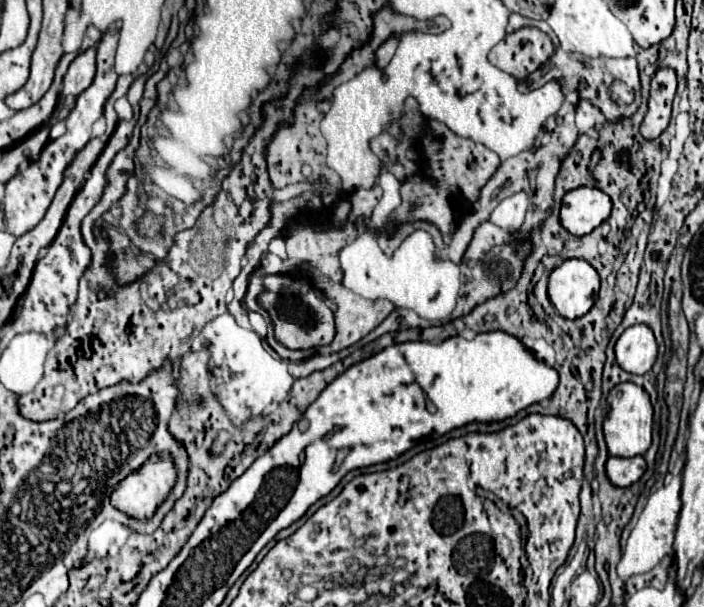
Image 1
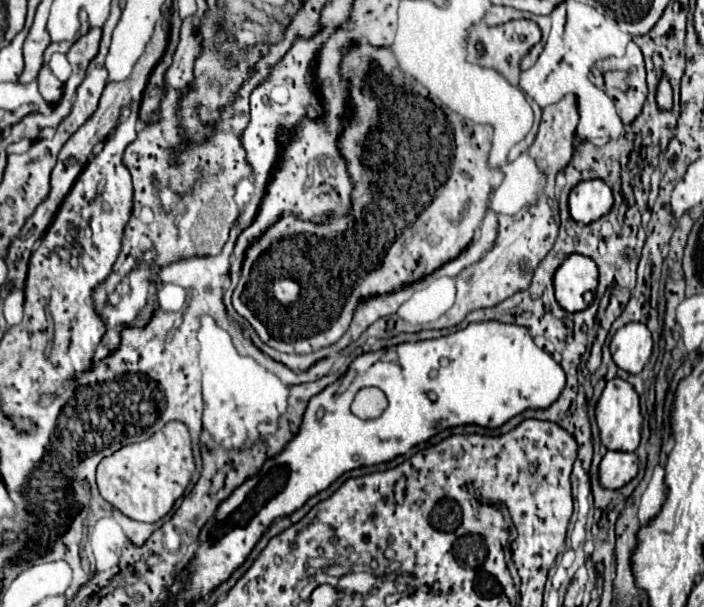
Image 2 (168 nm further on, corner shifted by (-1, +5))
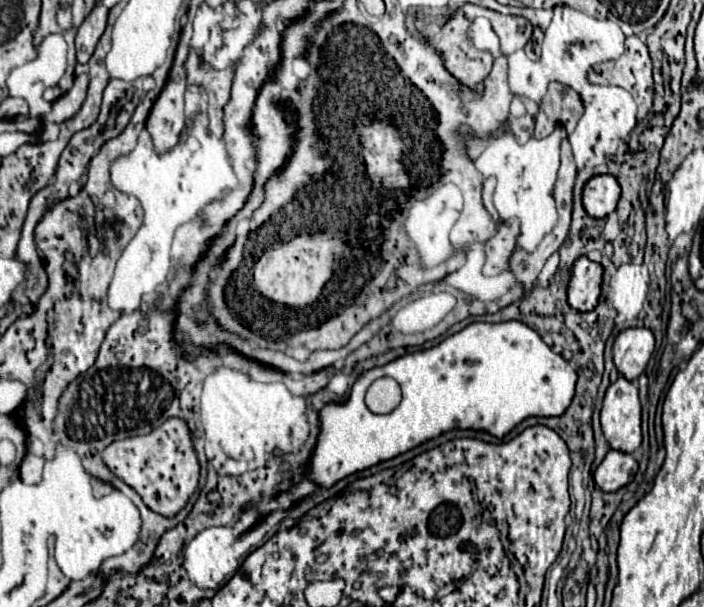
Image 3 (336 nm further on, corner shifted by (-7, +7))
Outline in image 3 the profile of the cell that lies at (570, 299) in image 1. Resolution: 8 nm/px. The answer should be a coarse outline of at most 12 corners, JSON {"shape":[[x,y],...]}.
{"shape":[[578,258],[568,284],[568,304],[594,310],[602,266]]}

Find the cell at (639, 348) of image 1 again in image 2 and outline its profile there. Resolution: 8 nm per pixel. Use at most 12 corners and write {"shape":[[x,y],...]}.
{"shape":[[646,324],[622,326],[610,342],[618,368],[638,374],[652,354]]}

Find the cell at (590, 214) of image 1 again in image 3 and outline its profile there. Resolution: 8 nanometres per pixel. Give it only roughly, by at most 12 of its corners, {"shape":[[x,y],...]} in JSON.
{"shape":[[594,176],[584,186],[592,218],[616,210],[620,186],[614,176]]}

